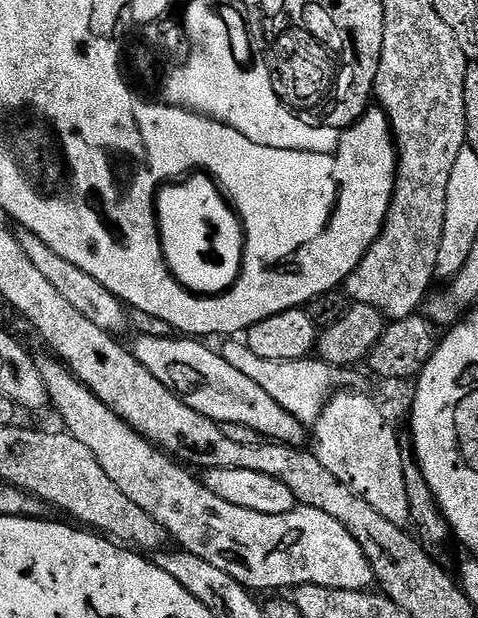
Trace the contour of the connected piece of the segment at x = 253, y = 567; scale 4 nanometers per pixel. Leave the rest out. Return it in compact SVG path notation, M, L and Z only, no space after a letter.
M57 358L37 360L38 372L46 386L46 398L49 404L58 410L58 415L62 418L65 434L76 437L76 441L80 441L80 445L85 445L88 453L92 453L92 457L96 457L96 462L100 464L100 469L104 469L104 473L108 473L108 478L118 486L120 493L124 493L124 497L129 497L133 503L140 505L140 509L144 509L144 513L148 513L148 517L152 517L152 521L156 521L156 525L160 525L166 530L167 536L171 540L174 539L181 550L192 553L196 557L200 557L200 561L208 561L208 565L216 565L216 569L224 569L224 573L228 573L228 577L232 577L238 583L248 588L251 592L258 591L274 591L277 587L287 587L293 589L300 585L320 585L321 587L331 587L332 589L348 589L349 591L364 591L375 586L376 580L372 573L372 565L366 557L364 551L360 549L360 545L356 541L356 537L352 537L352 533L348 533L348 529L344 529L344 525L340 525L340 521L336 521L336 517L328 517L328 513L324 513L320 509L312 509L311 507L295 506L294 510L288 513L255 513L252 509L240 509L240 505L231 505L229 501L223 501L222 498L216 497L216 493L212 493L212 489L206 487L205 482L201 478L198 479L191 473L181 462L175 461L171 456L167 455L160 447L151 443L141 431L125 423L122 416L117 415L112 409L108 409L108 405L104 405L96 398L93 393L85 387L79 379L76 378L67 368L65 364Z

